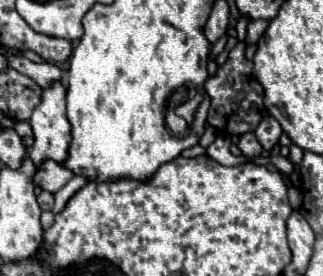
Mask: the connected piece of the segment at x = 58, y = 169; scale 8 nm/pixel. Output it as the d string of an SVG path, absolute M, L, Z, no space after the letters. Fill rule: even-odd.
M43 159L41 165L35 169L33 185L43 189L43 191L57 193L71 177L73 177L73 173L69 169L61 167L59 163L55 163L51 159Z

